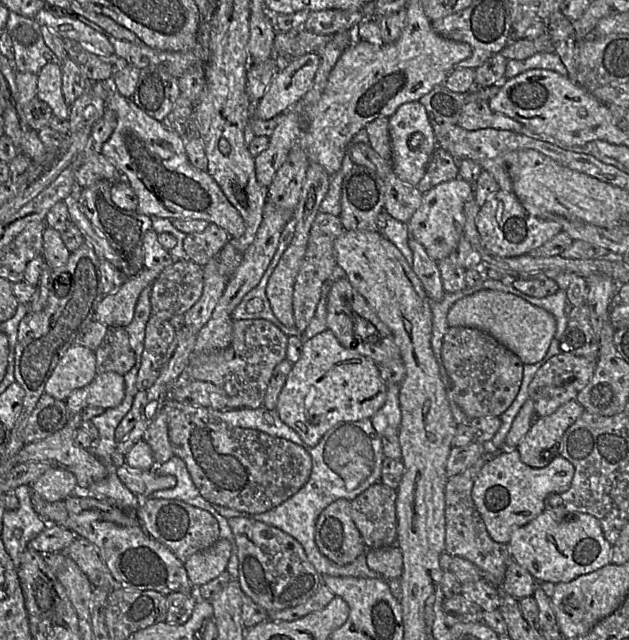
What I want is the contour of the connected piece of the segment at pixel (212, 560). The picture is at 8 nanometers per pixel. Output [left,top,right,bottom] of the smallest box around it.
[184,538,232,587]

